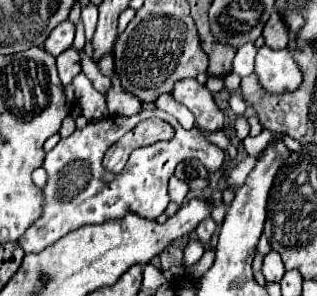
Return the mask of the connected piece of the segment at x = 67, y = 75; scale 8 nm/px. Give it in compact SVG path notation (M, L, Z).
M69 48L67 52L61 52L61 56L57 56L57 70L59 70L61 82L65 86L71 84L71 80L81 72L79 52L75 48Z

